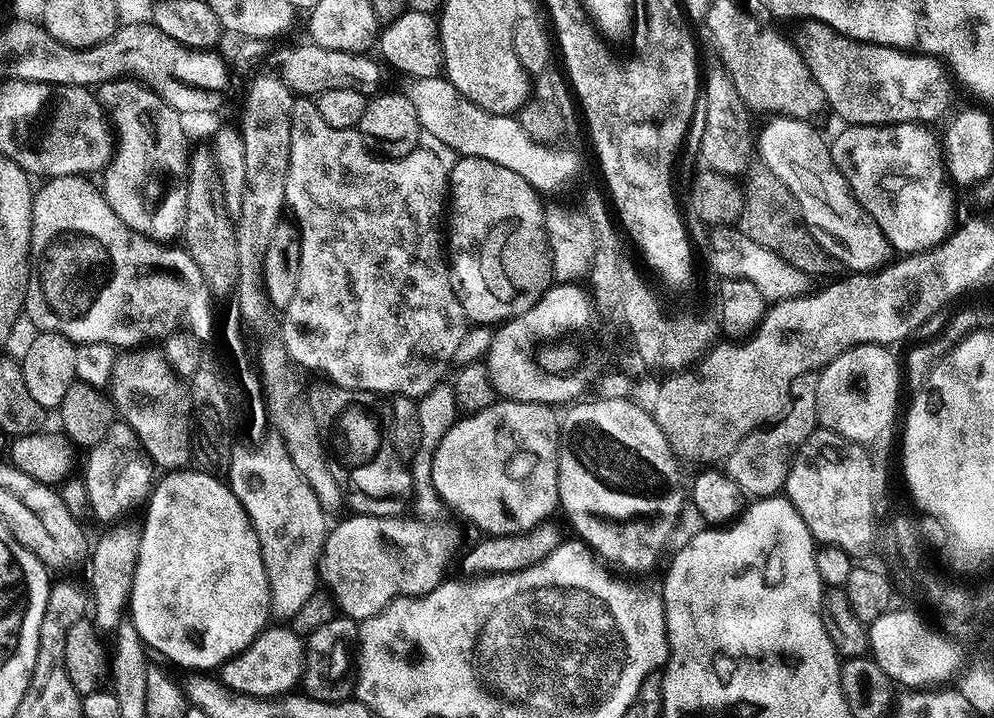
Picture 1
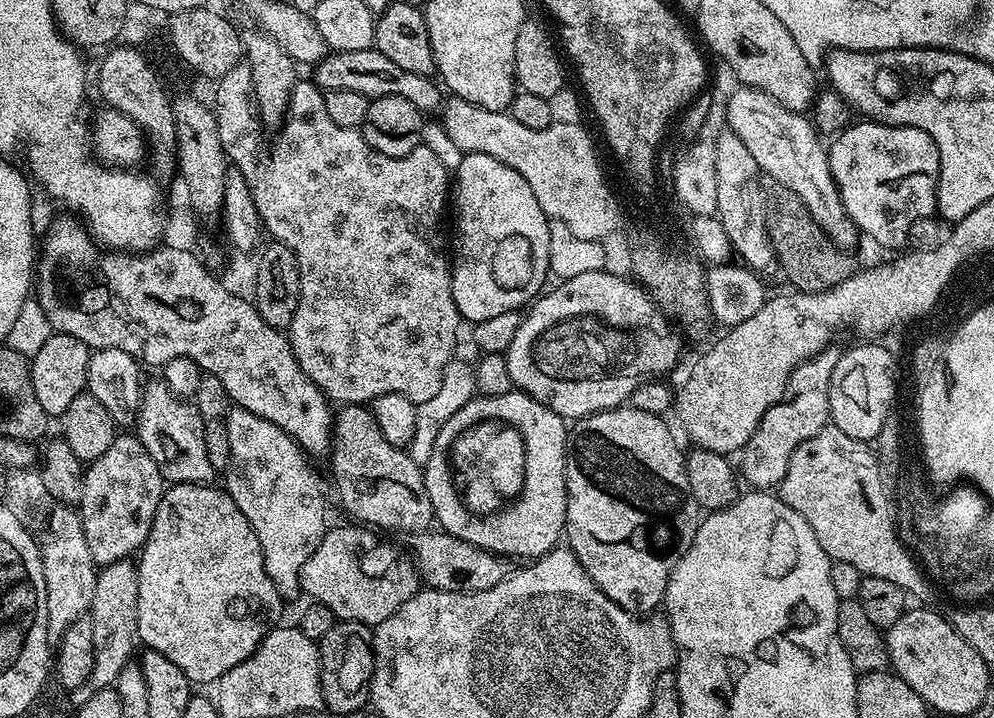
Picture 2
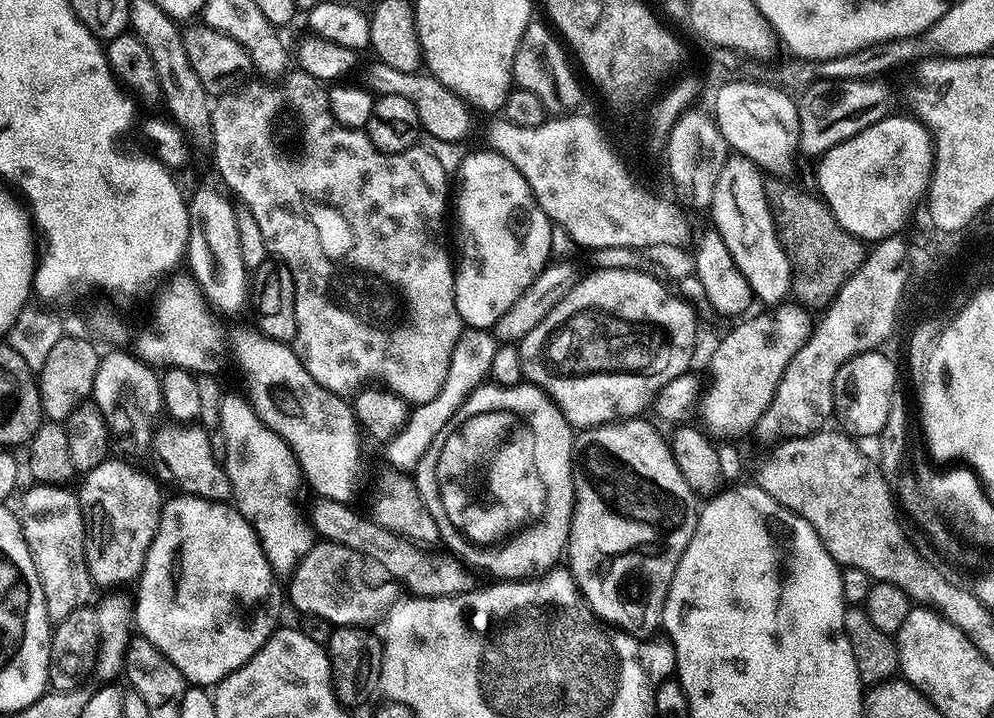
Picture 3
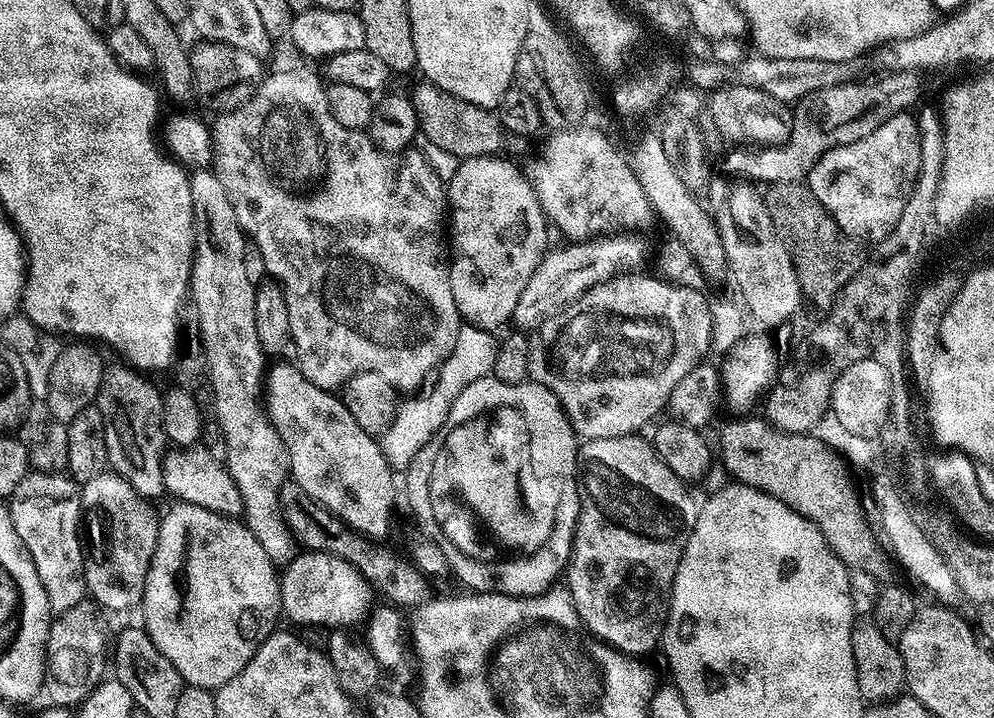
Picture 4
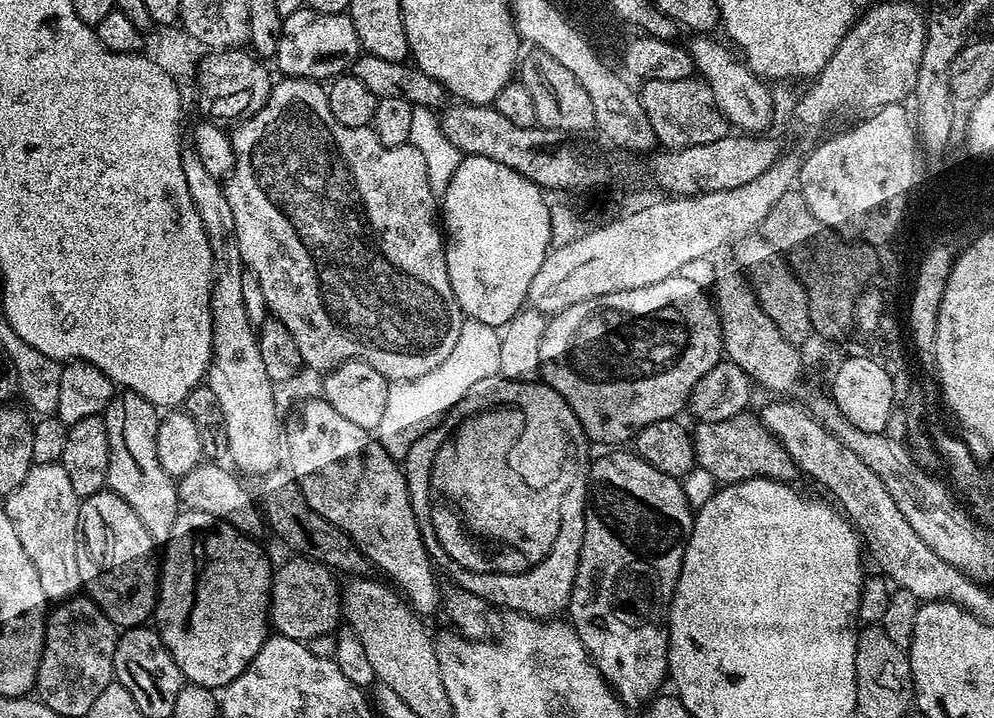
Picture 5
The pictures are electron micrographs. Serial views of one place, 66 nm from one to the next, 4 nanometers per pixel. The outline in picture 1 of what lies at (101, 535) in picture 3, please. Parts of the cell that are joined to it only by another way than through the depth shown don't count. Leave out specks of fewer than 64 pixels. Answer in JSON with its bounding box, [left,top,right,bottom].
[82,422,154,526]

